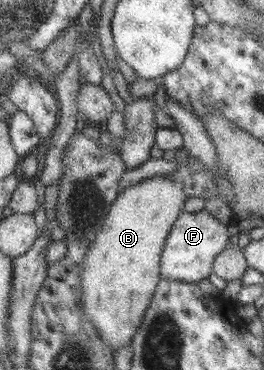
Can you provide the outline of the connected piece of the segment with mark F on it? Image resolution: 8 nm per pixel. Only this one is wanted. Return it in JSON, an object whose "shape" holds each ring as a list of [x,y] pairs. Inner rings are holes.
{"shape":[[[203,208],[195,212],[182,211],[171,224],[171,230],[165,238],[159,260],[160,277],[189,283],[197,283],[200,279],[209,277],[215,256],[229,243],[230,234],[225,225]]]}

